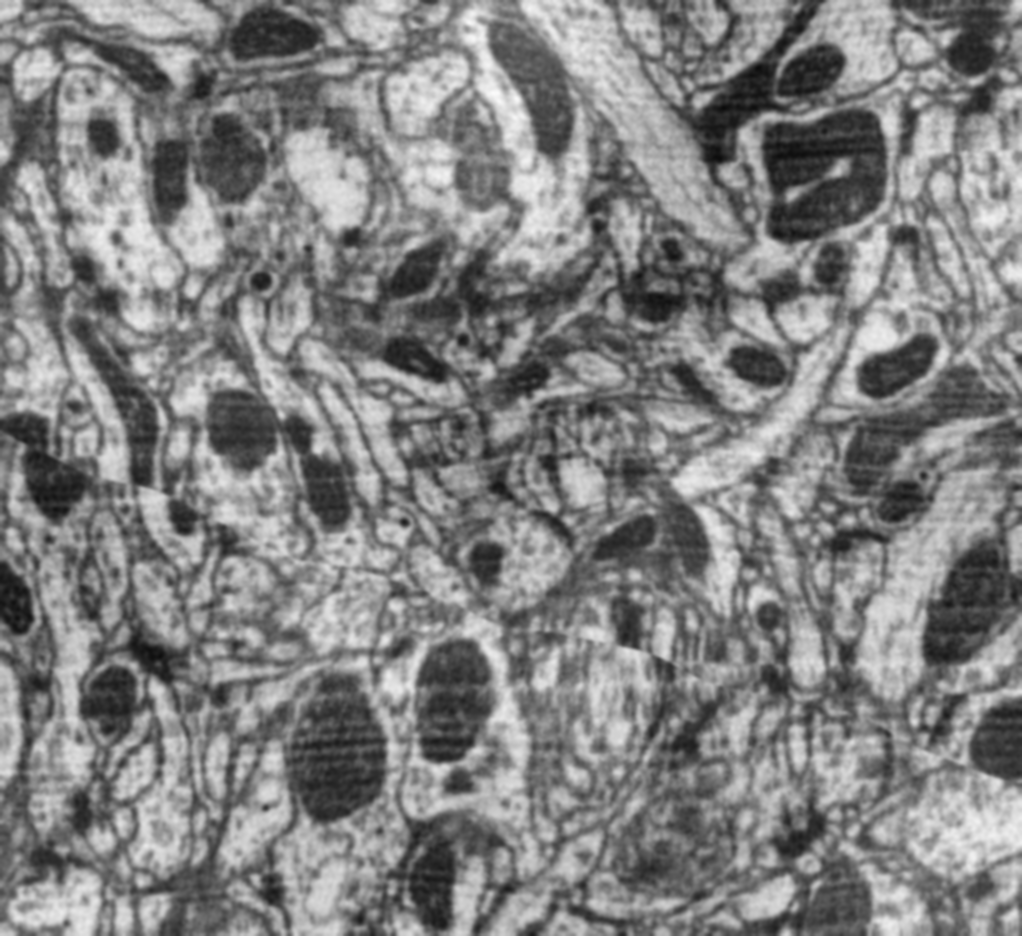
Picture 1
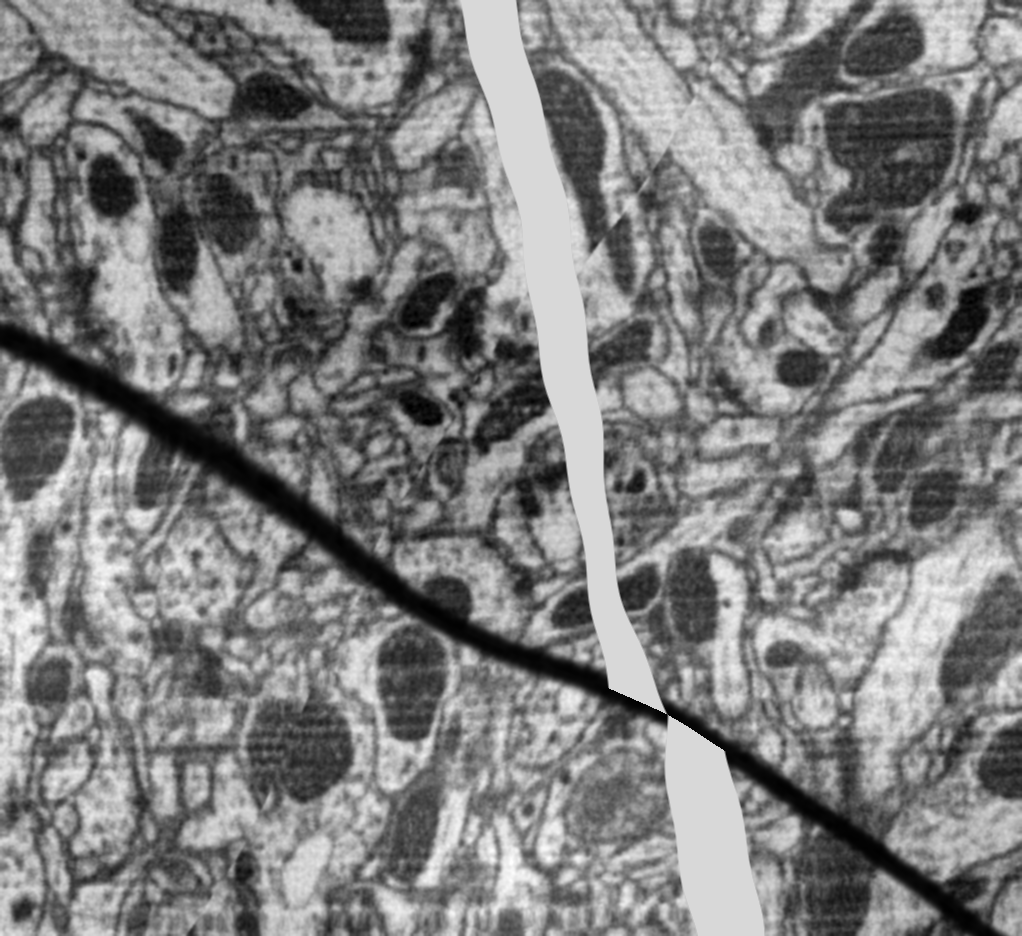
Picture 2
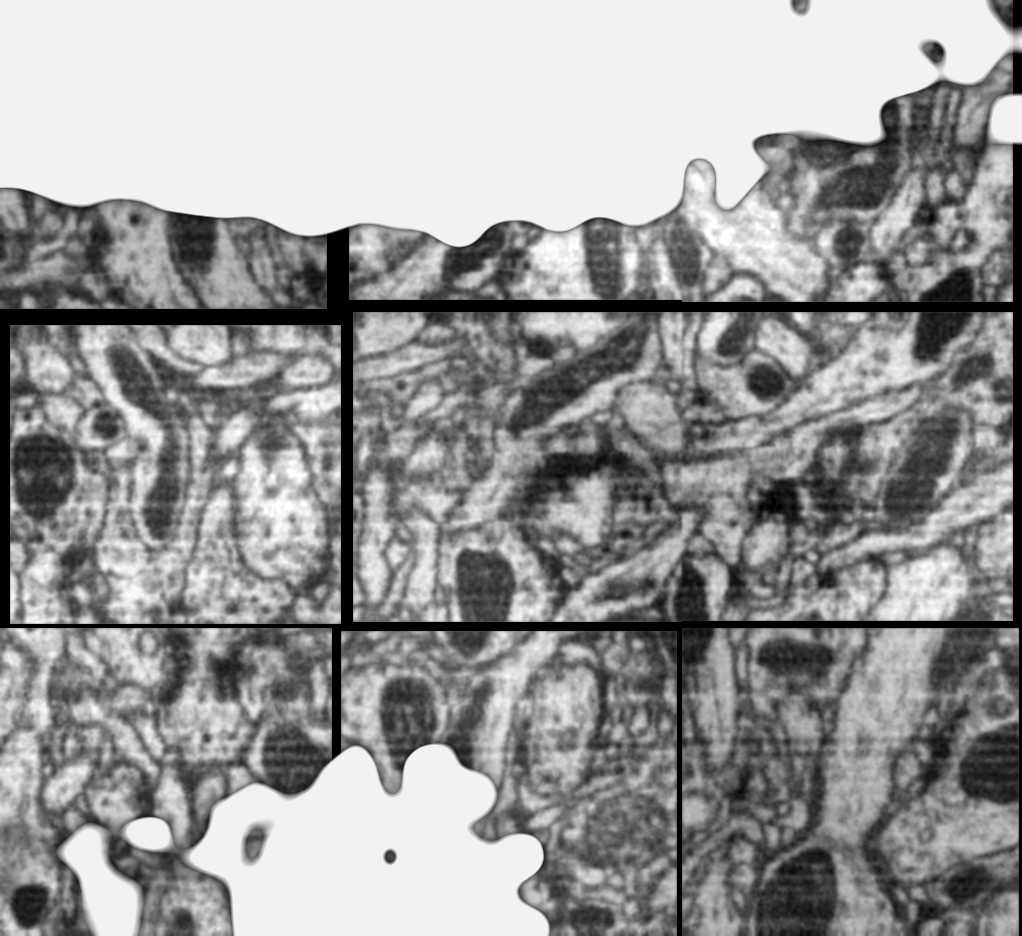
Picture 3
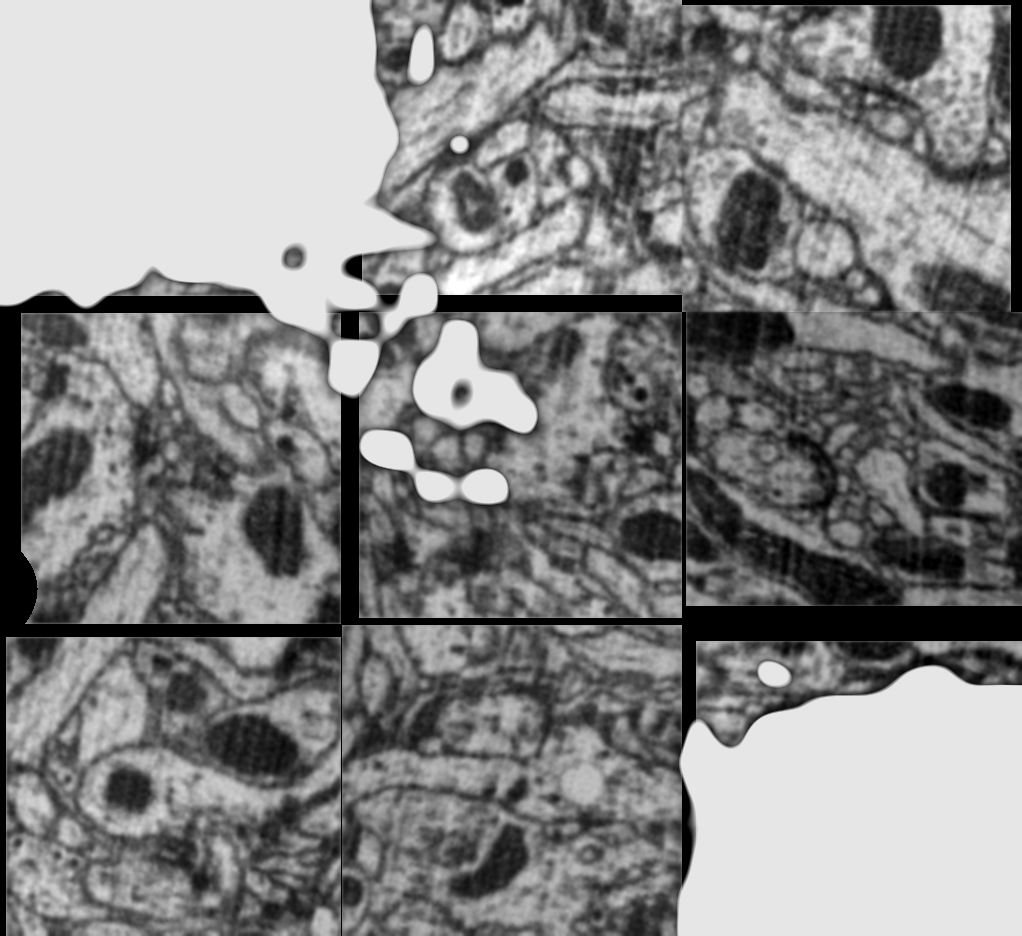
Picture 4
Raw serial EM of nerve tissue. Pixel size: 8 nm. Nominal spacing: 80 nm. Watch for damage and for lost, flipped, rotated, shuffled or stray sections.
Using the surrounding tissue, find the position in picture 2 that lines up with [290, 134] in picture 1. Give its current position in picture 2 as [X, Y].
[288, 193]

